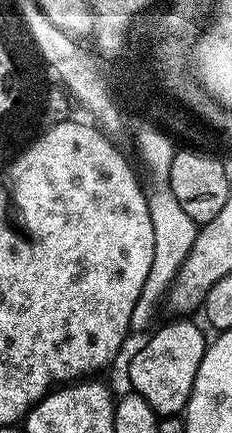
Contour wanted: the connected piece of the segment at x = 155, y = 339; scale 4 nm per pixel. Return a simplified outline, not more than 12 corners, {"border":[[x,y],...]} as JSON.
{"border":[[191,318],[156,327],[129,366],[160,417],[186,409],[209,343]]}

